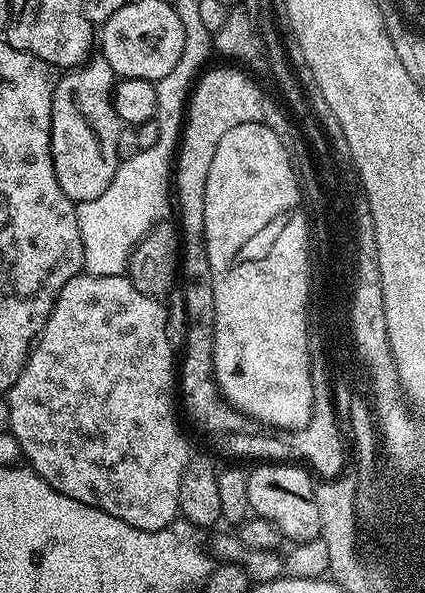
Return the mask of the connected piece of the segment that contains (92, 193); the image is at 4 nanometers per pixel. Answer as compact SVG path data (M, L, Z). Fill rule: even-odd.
M94 55L86 64L63 72L61 76L62 78L57 78L54 86L50 116L52 163L56 179L60 183L60 191L64 191L70 201L81 203L96 199L96 195L104 195L120 164L118 136L115 135L114 129L112 133L106 133L104 143L102 133L92 121L112 121L112 115L116 115L113 99L116 75L108 59Z

